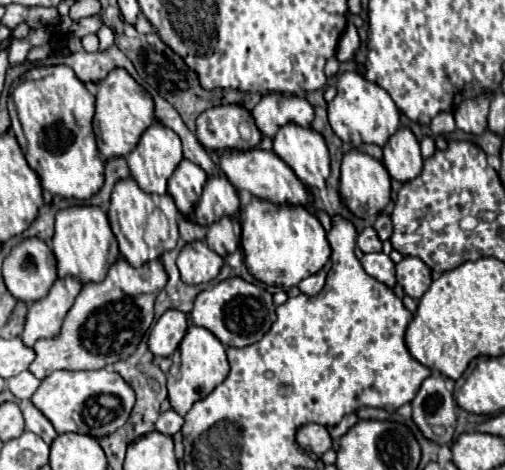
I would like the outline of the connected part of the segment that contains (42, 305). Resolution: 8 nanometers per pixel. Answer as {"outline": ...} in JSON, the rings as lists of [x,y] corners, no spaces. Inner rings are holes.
{"outline":[[[78,276],[58,278],[50,292],[42,300],[36,300],[28,310],[26,328],[22,332],[24,344],[32,346],[40,338],[54,338],[60,332],[60,324],[72,308],[82,286],[84,284]]]}

